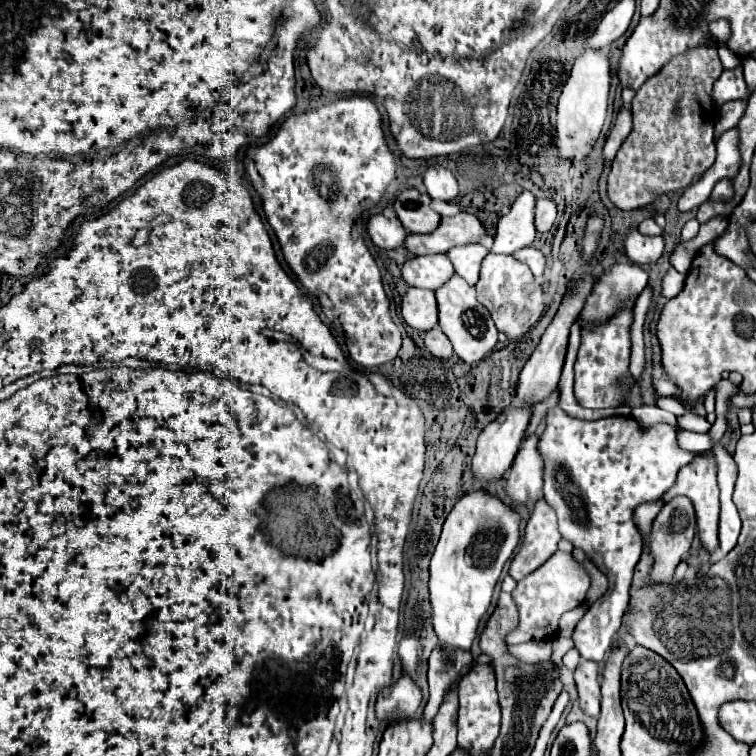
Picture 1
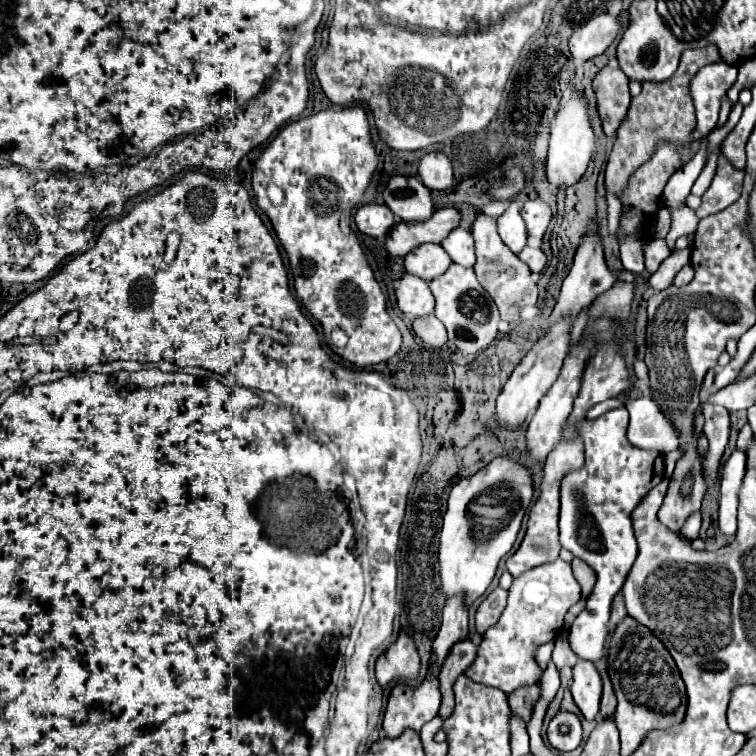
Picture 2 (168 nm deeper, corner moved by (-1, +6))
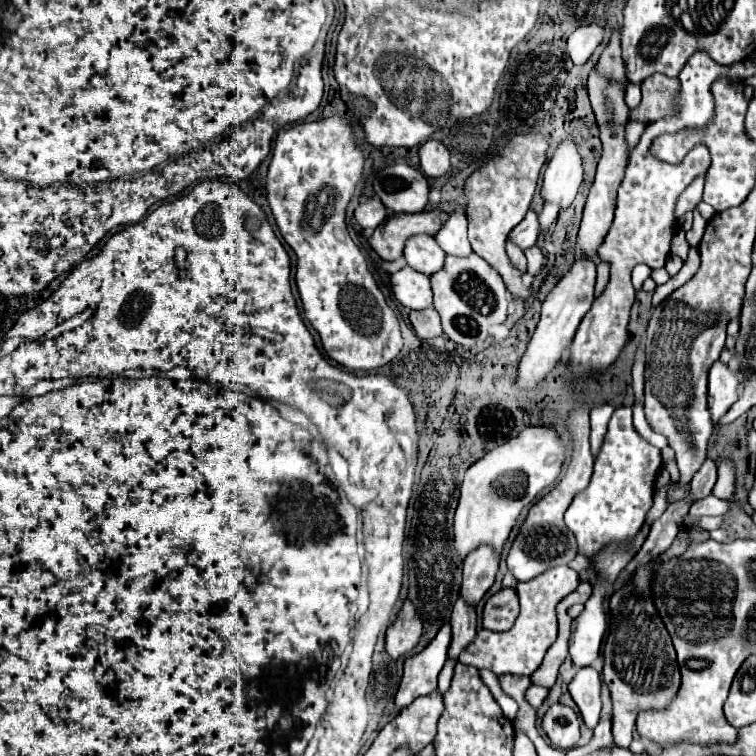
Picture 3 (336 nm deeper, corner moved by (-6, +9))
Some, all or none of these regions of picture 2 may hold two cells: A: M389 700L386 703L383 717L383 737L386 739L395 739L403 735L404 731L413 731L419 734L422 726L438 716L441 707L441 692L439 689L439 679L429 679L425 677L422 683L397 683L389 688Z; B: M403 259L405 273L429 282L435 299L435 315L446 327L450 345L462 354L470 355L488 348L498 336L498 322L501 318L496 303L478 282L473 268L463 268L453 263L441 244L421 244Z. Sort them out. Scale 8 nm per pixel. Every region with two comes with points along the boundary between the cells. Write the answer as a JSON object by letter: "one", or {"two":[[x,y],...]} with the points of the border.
{"A":"one","B":{"two":[[453,263],[441,274],[429,283]]}}

